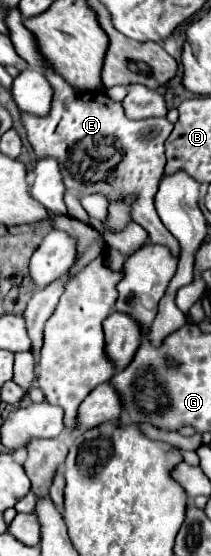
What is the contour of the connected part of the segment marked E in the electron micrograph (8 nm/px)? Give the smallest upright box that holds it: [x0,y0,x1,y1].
[22,74,180,256]

